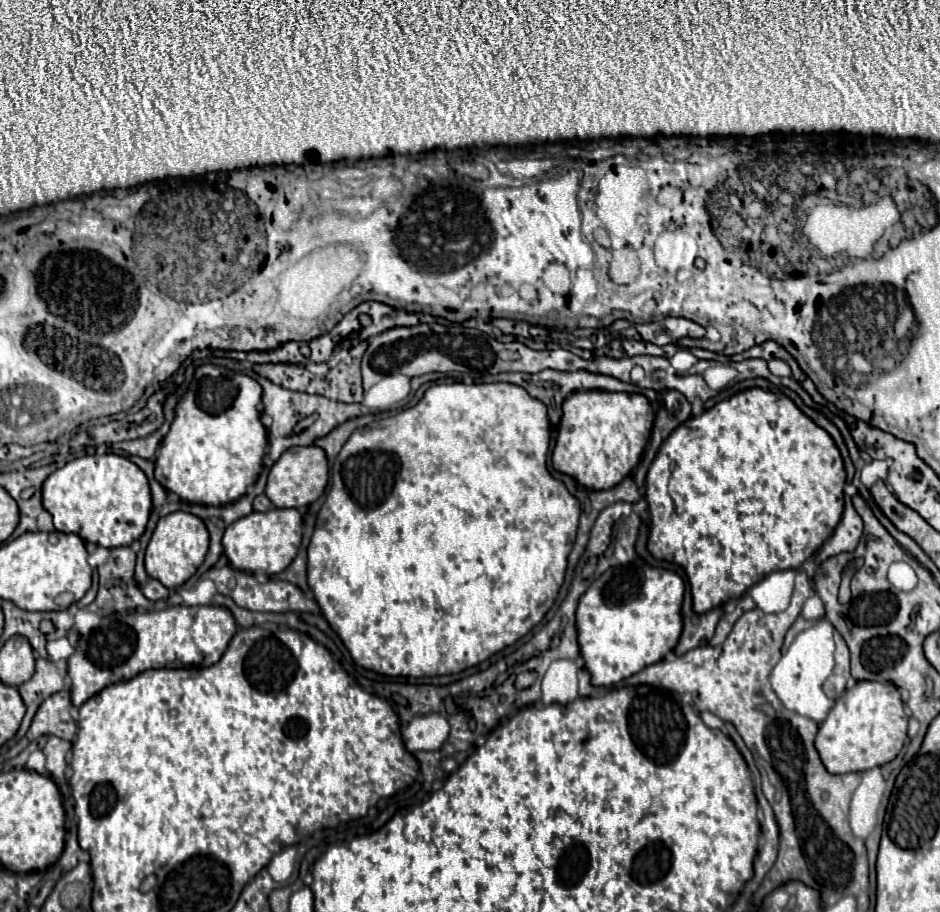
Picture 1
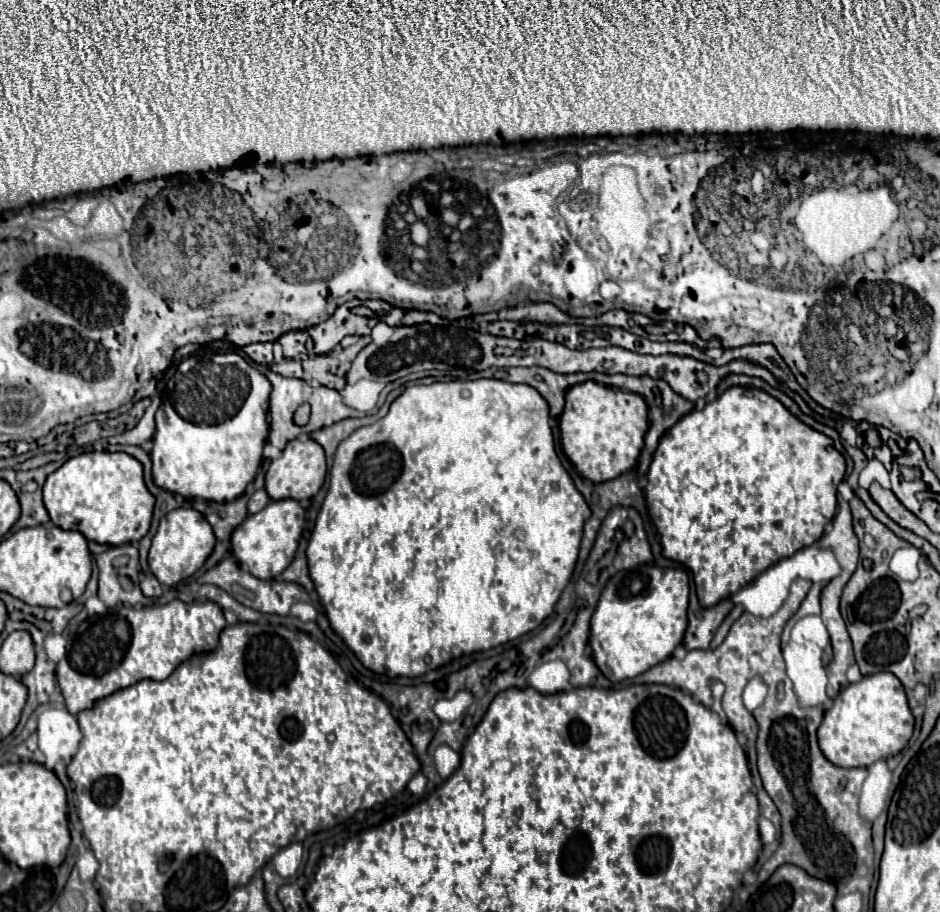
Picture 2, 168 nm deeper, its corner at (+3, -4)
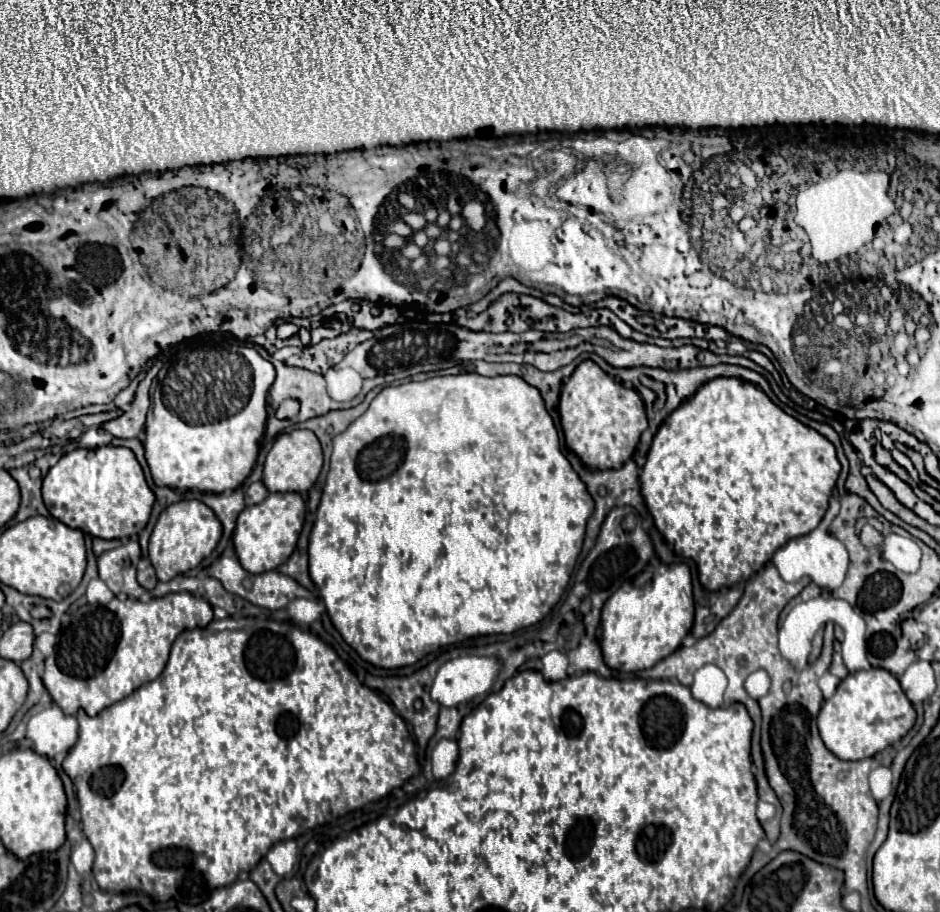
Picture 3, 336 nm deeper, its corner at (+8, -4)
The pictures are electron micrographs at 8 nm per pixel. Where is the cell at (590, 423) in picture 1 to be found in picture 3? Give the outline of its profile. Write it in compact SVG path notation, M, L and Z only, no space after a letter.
M582 361L568 383L562 387L558 413L566 445L588 465L600 469L618 469L628 461L640 441L642 431L648 427L644 403L634 389L624 387L594 361Z

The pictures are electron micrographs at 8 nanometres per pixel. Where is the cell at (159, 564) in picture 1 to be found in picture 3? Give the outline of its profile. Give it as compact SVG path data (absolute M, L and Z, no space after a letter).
M192 499L168 505L154 525L148 547L148 555L156 569L158 579L170 581L176 575L194 569L202 559L206 559L214 551L220 537L222 537L222 523L218 523L214 511L210 511L210 507L206 507L204 503Z

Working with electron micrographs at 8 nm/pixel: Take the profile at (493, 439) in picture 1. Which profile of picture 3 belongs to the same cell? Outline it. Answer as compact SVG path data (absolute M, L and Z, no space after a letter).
M460 373L460 375L435 376L426 381L410 381L398 385L398 387L384 387L374 401L370 403L368 411L364 415L360 415L354 423L350 423L350 427L346 431L342 431L340 435L334 437L334 451L332 451L332 461L330 461L330 471L324 483L324 491L322 491L322 499L318 505L318 513L316 513L316 521L310 533L310 547L308 547L308 555L310 555L310 577L316 583L316 587L320 589L320 597L328 609L328 615L332 617L334 627L340 631L340 635L344 637L344 641L356 649L356 653L376 665L376 667L384 667L384 669L396 669L396 667L406 667L416 663L418 659L422 659L424 655L436 651L438 647L450 645L450 643L458 643L464 641L468 637L476 637L476 635L496 635L496 633L514 633L516 629L524 629L530 627L534 623L538 623L540 619L544 619L554 605L560 601L572 569L576 565L576 559L580 555L582 543L584 543L584 531L586 531L586 521L594 511L594 501L586 489L586 485L582 483L582 479L578 477L578 473L572 469L570 461L562 455L560 451L560 439L558 439L558 431L554 427L554 421L550 417L550 413L544 407L544 399L540 395L540 391L536 387L530 387L522 377L518 375L496 375L496 377L482 377L478 373Z

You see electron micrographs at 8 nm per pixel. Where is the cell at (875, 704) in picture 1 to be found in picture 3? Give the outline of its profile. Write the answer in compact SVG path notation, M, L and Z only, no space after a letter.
M880 667L854 671L840 681L836 693L822 703L818 729L824 745L844 761L858 761L876 755L892 741L902 739L914 725L916 711L904 695L898 679Z

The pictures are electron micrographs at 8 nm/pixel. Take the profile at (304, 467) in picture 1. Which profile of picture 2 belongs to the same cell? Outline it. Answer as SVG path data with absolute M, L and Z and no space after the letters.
M293 439L287 443L279 459L273 459L269 465L269 471L265 475L265 491L273 501L279 499L311 499L323 485L327 475L327 463L325 463L325 453L319 443L313 439Z

